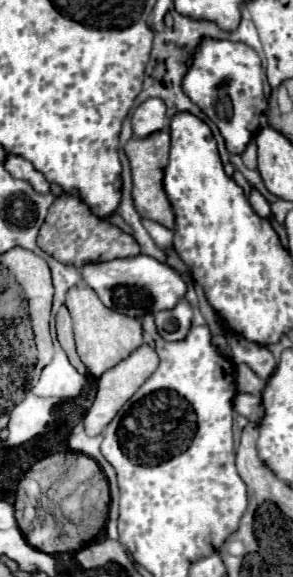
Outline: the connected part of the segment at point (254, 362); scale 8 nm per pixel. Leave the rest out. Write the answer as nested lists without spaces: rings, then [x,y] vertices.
[[[229,332],[225,334],[229,336],[231,354],[235,362],[245,362],[259,378],[269,378],[273,374],[275,360],[273,360],[273,354],[265,346],[247,342],[243,336],[231,336]]]

